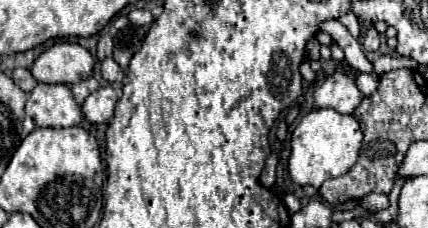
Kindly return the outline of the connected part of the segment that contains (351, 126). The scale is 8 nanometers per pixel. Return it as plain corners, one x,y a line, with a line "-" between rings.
317,108
303,116
291,136
291,156
289,156
289,176
295,184
311,184
319,188
329,176
343,176
355,162
361,150
363,132
359,122
351,114
339,114
333,108

